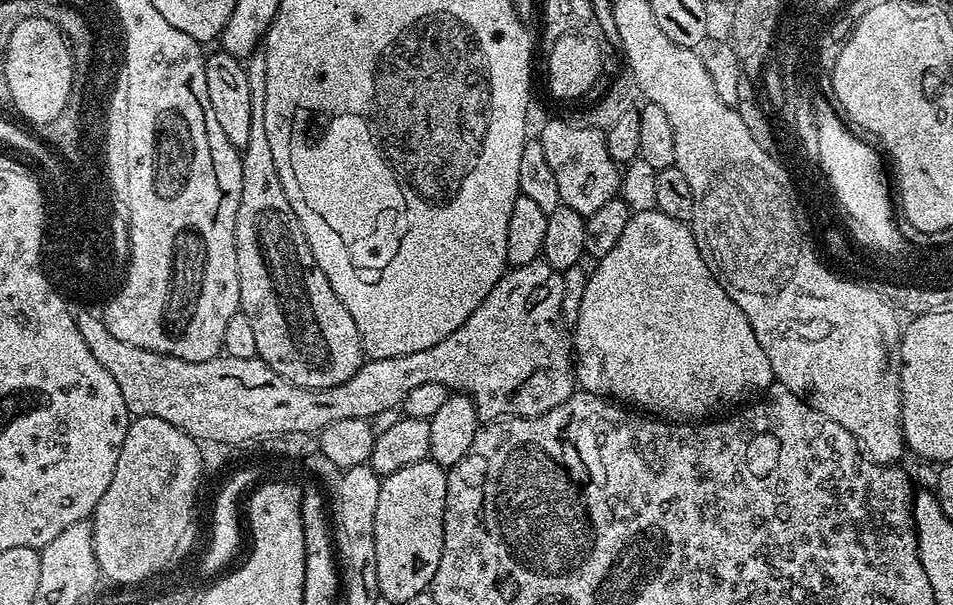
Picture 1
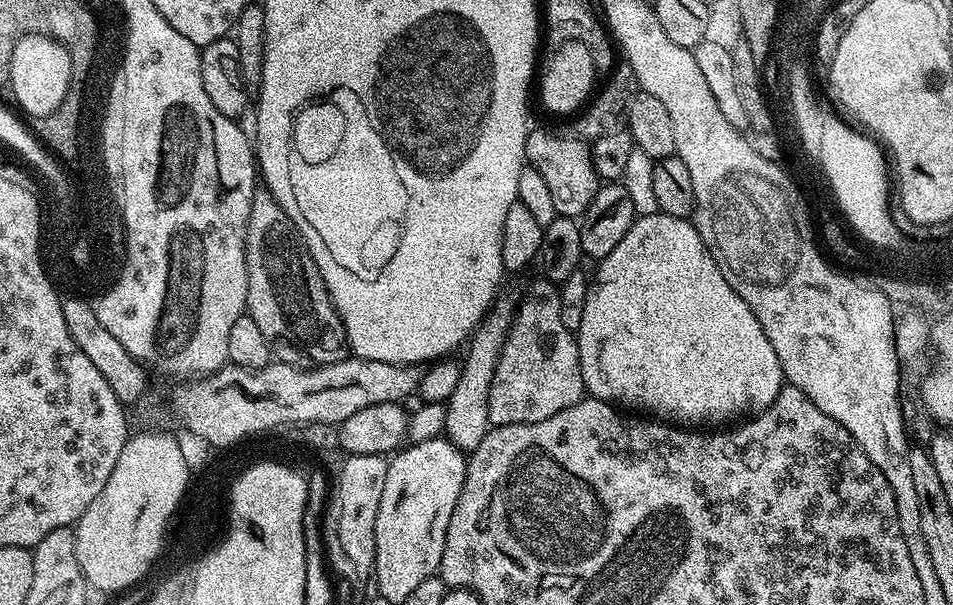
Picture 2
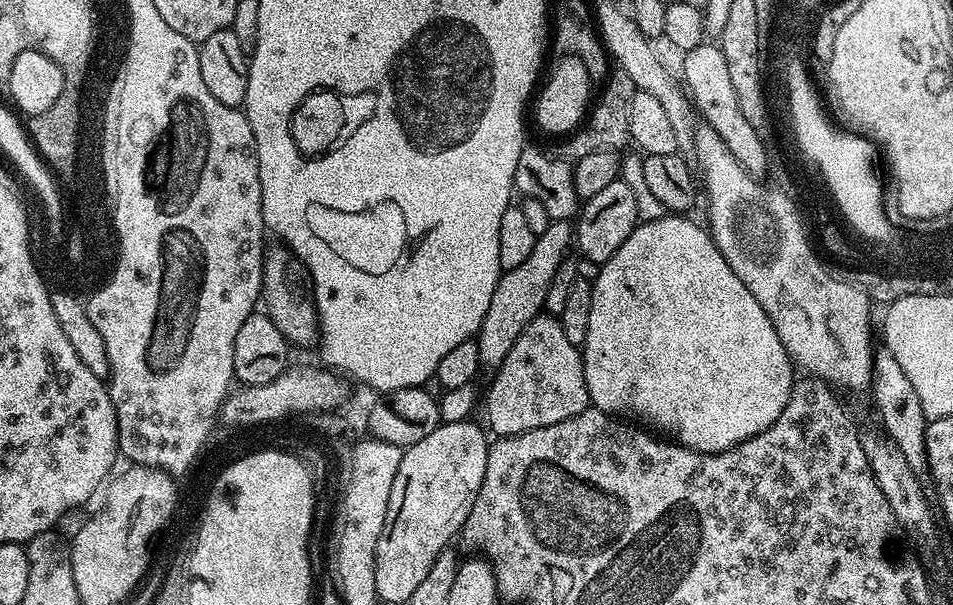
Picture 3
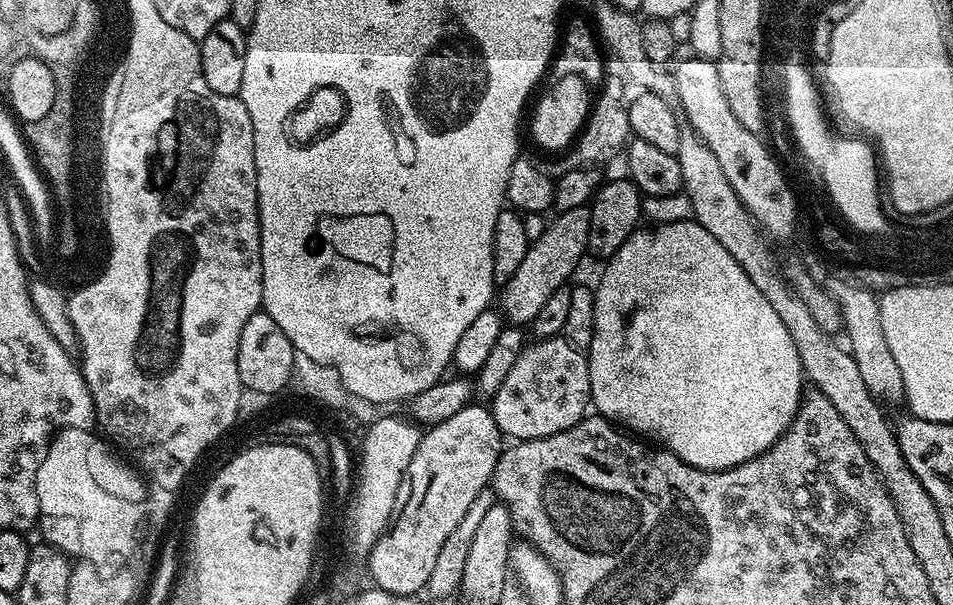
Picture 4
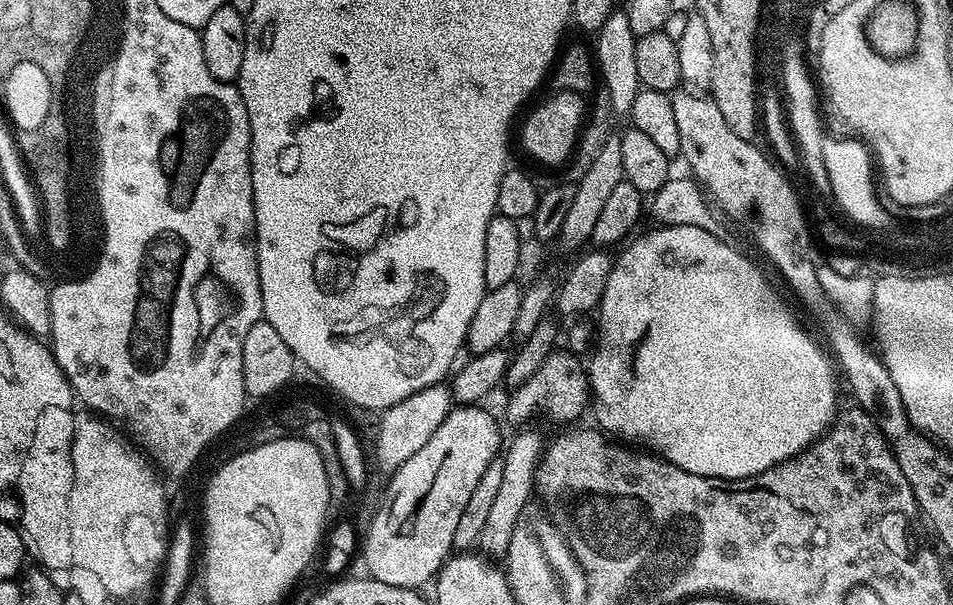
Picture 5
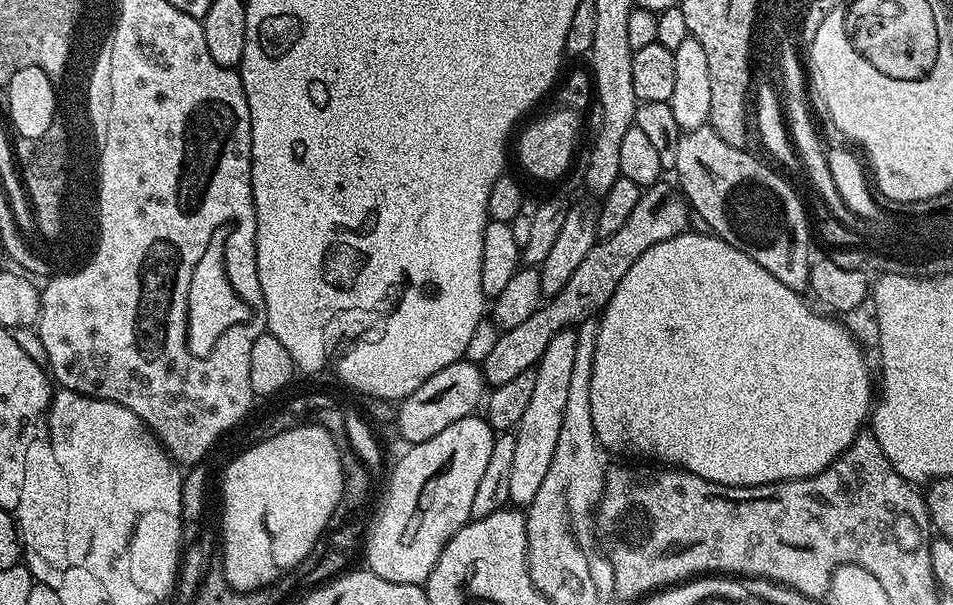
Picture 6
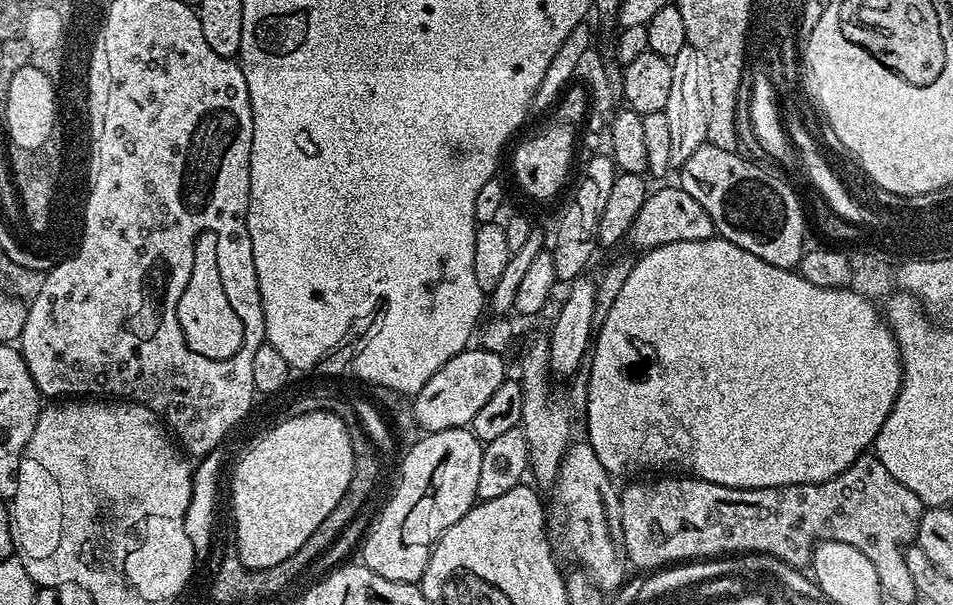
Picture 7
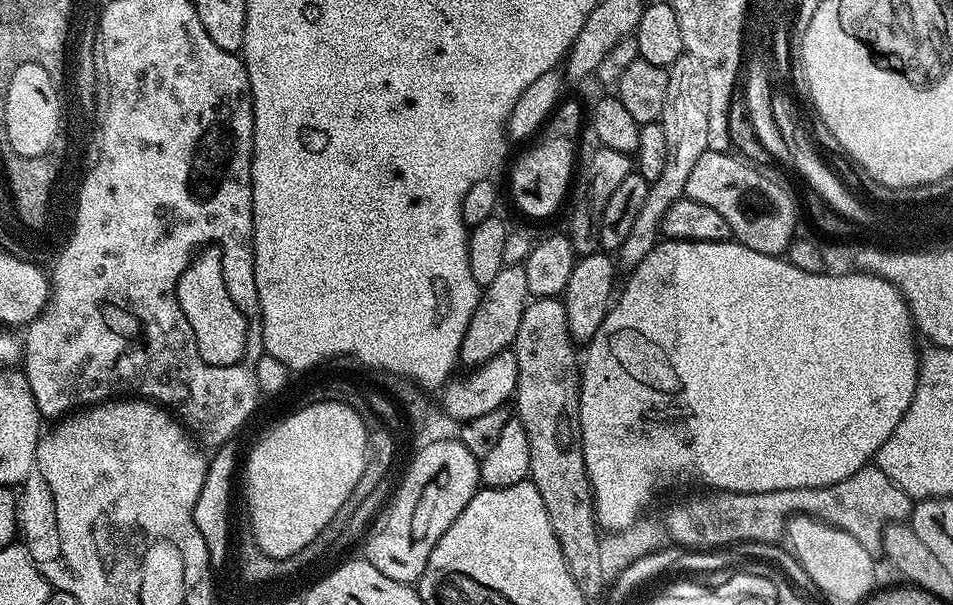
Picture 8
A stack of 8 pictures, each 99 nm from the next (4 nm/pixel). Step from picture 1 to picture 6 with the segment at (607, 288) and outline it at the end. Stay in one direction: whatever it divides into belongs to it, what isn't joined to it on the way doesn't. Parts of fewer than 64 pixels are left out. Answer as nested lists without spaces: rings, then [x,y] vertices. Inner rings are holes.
[[[689,230],[674,238],[666,238],[666,242],[658,242],[658,246],[650,246],[650,250],[646,250],[646,254],[642,254],[630,270],[626,270],[626,276],[618,282],[618,290],[614,290],[610,302],[604,307],[600,316],[598,346],[594,350],[590,390],[590,410],[596,439],[607,451],[609,448],[612,452],[625,452],[628,456],[645,456],[648,459],[645,461],[660,466],[675,466],[719,484],[773,484],[817,476],[850,447],[869,419],[874,404],[874,388],[872,392],[868,360],[838,321],[819,316],[803,300],[805,297],[801,293],[790,290],[790,286],[782,286],[770,270],[762,270],[754,258],[730,246],[730,242],[715,234],[707,235]]]

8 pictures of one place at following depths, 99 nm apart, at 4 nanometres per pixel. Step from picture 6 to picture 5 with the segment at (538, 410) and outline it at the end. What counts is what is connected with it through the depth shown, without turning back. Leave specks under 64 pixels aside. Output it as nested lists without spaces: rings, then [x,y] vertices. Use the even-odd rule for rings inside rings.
[[[532,426],[517,432],[520,433],[509,444],[507,441],[506,447],[503,449],[502,483],[498,489],[498,495],[494,497],[494,502],[490,505],[486,526],[482,526],[482,534],[478,541],[479,547],[485,553],[491,554],[493,557],[500,556],[496,558],[507,557],[514,522],[518,522],[518,514],[522,514],[524,507],[533,499],[536,487],[536,466],[546,447],[545,437],[540,437]]]

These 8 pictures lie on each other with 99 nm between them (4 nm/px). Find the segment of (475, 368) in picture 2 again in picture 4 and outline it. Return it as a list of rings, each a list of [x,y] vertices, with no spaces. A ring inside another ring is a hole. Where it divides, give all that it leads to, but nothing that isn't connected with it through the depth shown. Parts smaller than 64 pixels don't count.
[[[588,204],[582,206],[574,206],[574,210],[566,210],[565,212],[556,212],[553,220],[545,226],[540,232],[540,237],[533,239],[526,250],[526,258],[522,258],[522,262],[518,266],[518,270],[514,270],[514,274],[510,274],[510,278],[499,289],[498,305],[499,311],[502,313],[503,319],[512,326],[528,326],[531,325],[534,314],[538,314],[538,310],[542,310],[542,305],[550,298],[550,294],[554,294],[554,290],[565,287],[569,283],[568,279],[576,272],[576,267],[580,264],[580,259],[586,256],[588,252],[588,239],[590,238],[590,207]]]

